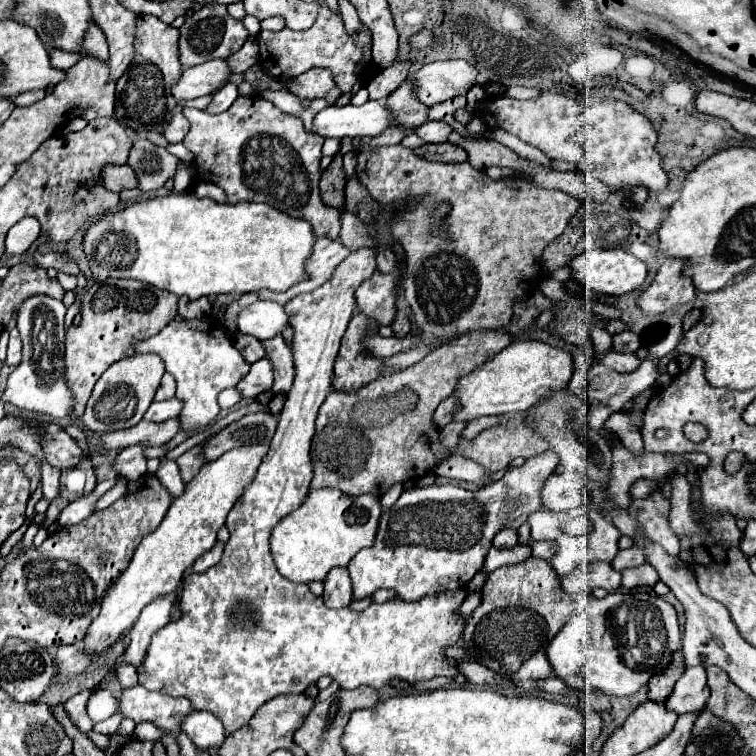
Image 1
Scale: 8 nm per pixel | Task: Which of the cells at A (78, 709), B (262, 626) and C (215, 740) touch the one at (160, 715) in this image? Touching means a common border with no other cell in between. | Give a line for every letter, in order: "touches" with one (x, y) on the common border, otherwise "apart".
A: apart
B: touches (167, 694)
C: touches (181, 719)

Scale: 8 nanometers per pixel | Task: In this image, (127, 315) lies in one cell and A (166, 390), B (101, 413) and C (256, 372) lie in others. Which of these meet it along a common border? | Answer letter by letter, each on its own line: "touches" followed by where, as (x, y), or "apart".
A: apart
B: touches (101, 376)
C: apart

